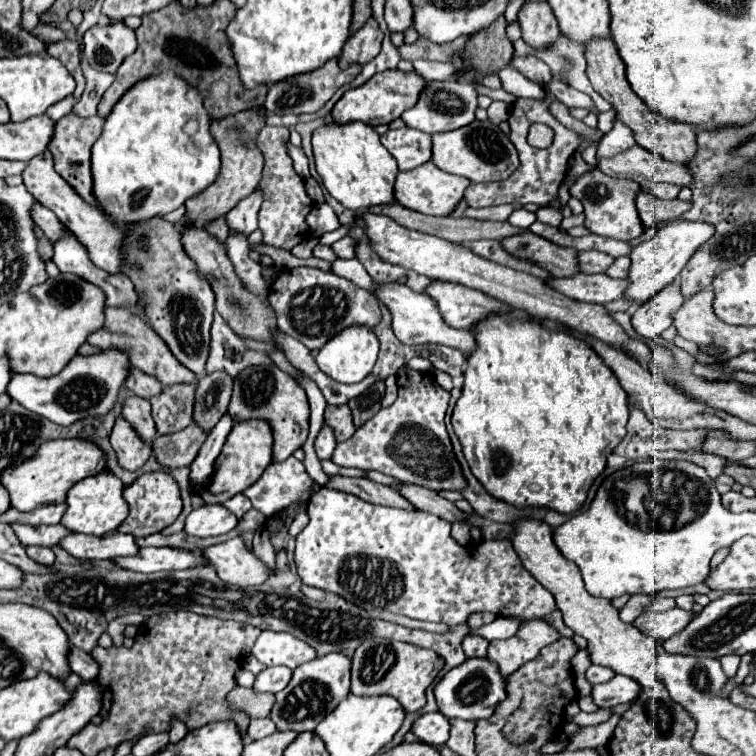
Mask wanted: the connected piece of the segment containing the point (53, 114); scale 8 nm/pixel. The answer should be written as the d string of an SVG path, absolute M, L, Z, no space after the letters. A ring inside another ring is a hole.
M68 96L68 98L64 98L64 100L60 100L60 102L56 102L54 106L50 106L48 110L46 110L46 116L50 116L54 122L56 120L60 120L64 114L68 114L70 110L72 110L72 106L76 104L76 100L72 98L72 96Z

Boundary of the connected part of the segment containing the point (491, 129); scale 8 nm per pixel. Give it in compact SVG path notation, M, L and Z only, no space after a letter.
M474 120L452 132L432 136L432 162L444 172L464 176L470 182L498 182L506 180L518 166L518 152L510 138L490 120Z

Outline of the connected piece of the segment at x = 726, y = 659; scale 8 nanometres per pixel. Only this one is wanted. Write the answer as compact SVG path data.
M726 654L726 656L720 658L720 662L722 662L724 674L726 676L734 676L736 670L738 670L738 666L740 666L740 656L738 654Z

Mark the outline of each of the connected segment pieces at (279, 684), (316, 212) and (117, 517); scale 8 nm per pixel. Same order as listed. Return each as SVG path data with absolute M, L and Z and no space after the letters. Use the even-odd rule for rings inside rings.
M274 666L274 668L266 668L260 676L256 676L256 682L254 682L254 690L260 690L260 692L280 692L288 686L292 678L292 670L286 668L286 666Z
M328 204L314 206L312 212L310 212L308 218L306 218L306 224L308 224L308 228L310 228L316 236L322 236L324 232L336 230L336 228L340 226L334 210L332 210Z
M102 470L96 476L80 480L70 488L66 496L66 512L62 516L62 526L72 532L84 532L94 536L102 536L116 530L128 516L128 504L122 498L122 490L124 484L114 474L108 474L108 470Z

